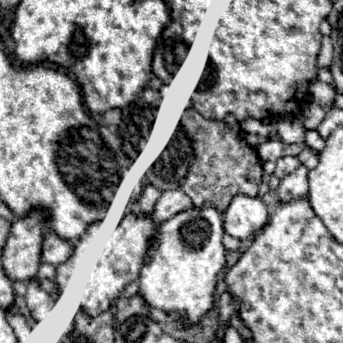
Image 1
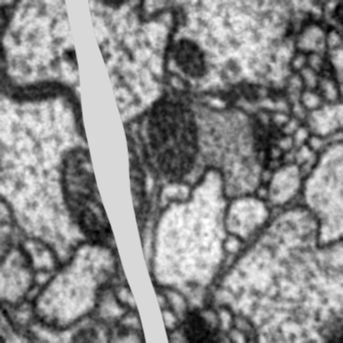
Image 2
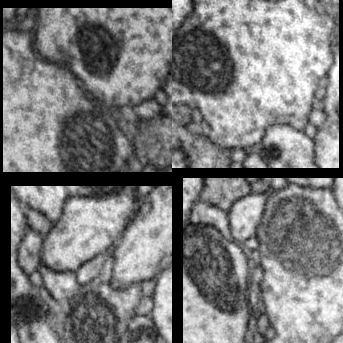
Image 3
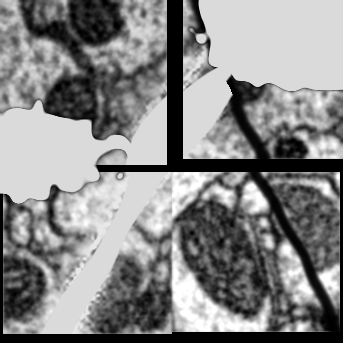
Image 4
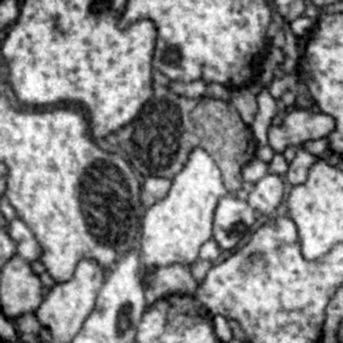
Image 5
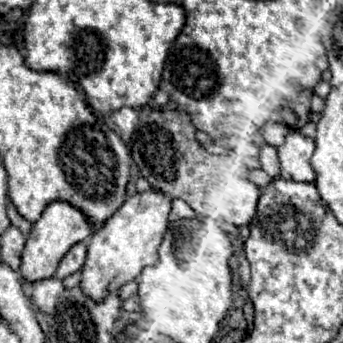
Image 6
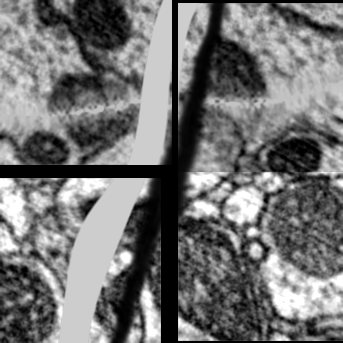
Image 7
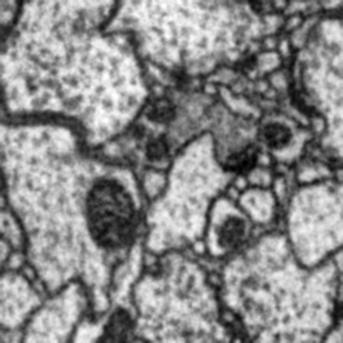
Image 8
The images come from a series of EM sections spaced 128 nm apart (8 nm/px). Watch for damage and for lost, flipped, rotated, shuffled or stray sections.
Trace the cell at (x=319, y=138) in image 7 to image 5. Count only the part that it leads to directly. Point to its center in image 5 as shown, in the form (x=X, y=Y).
(x=267, y=195)

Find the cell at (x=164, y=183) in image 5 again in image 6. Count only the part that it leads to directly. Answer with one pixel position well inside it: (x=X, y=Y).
(x=180, y=210)

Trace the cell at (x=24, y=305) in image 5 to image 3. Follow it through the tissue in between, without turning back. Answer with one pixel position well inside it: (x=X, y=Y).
(x=88, y=227)

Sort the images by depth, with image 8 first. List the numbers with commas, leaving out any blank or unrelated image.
8, 5, 2, 1, 6, 3, 4, 7

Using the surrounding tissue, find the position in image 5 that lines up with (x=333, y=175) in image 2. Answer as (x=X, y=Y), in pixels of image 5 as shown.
(x=320, y=177)

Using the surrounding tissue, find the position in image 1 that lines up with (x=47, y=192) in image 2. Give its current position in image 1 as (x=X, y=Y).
(x=43, y=182)

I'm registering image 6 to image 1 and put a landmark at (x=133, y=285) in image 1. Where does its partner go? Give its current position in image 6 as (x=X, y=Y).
(x=128, y=290)

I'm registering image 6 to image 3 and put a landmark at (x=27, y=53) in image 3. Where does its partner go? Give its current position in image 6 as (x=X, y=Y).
(x=22, y=52)

